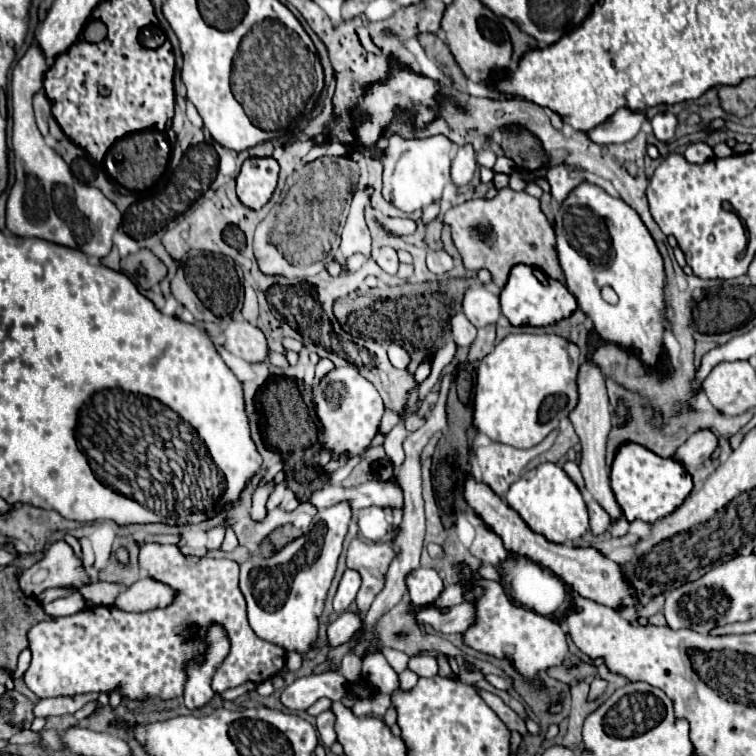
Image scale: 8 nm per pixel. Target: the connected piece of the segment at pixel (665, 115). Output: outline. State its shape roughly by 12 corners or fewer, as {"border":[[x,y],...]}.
{"border":[[661,112],[651,120],[653,134],[661,142],[675,136],[677,118]]}

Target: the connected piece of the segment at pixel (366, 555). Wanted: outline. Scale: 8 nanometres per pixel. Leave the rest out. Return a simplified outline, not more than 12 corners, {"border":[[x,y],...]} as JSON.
{"border":[[391,542],[349,544],[347,568],[361,574],[361,616],[383,590]]}

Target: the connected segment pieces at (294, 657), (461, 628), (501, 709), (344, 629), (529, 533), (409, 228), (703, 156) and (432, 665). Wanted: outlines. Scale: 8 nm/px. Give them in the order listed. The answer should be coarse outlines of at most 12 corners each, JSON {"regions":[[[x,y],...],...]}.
{"regions":[[[289,652],[285,658],[285,670],[295,672],[303,664],[301,652]],[[461,602],[449,612],[425,608],[415,616],[419,626],[465,632],[475,620],[473,604]],[[475,688],[509,730],[527,732],[523,722],[499,696]],[[343,612],[327,628],[327,644],[337,648],[363,630],[357,612]],[[471,474],[463,496],[509,554],[615,610],[637,606],[621,566],[549,542]],[[379,216],[375,222],[389,236],[409,236],[417,224],[411,218]],[[705,142],[691,144],[685,150],[685,160],[703,164],[713,158],[711,146]],[[411,656],[409,668],[417,676],[435,676],[437,660]]]}

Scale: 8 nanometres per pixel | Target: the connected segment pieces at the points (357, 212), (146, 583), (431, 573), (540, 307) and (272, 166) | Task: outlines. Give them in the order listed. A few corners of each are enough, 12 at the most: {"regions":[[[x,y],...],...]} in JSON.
{"regions":[[[369,188],[353,196],[339,250],[345,258],[371,254],[363,208]],[[141,578],[117,596],[125,612],[169,606],[173,590],[153,578]],[[417,568],[407,580],[415,606],[431,606],[443,590],[433,568]],[[525,264],[511,270],[501,312],[513,326],[569,318],[575,296]],[[249,158],[237,198],[259,210],[277,186],[273,158]]]}

